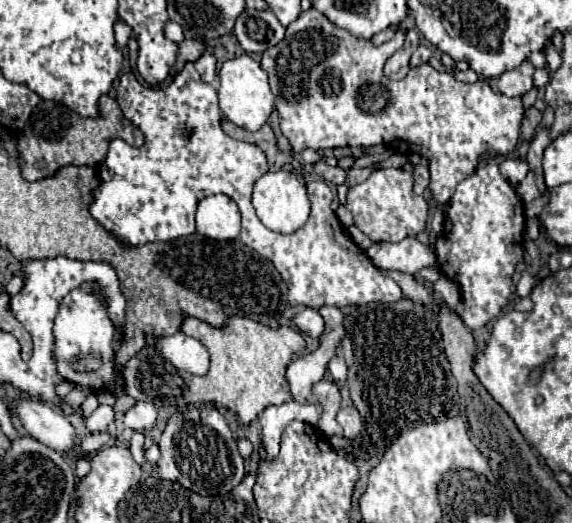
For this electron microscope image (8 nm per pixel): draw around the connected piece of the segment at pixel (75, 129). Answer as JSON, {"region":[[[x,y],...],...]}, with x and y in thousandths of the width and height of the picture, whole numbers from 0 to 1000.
{"region":[[[177,184],[173,210],[173,226],[145,226],[103,195],[75,191],[54,218],[40,260],[33,260],[30,287],[44,306],[37,321],[40,340],[51,348],[75,344],[93,337],[110,317],[170,321],[173,314],[180,314],[191,287],[191,272],[201,264],[212,264],[236,283],[250,275],[250,256],[236,241],[226,241],[226,233],[219,233],[208,199],[198,187]]]}

